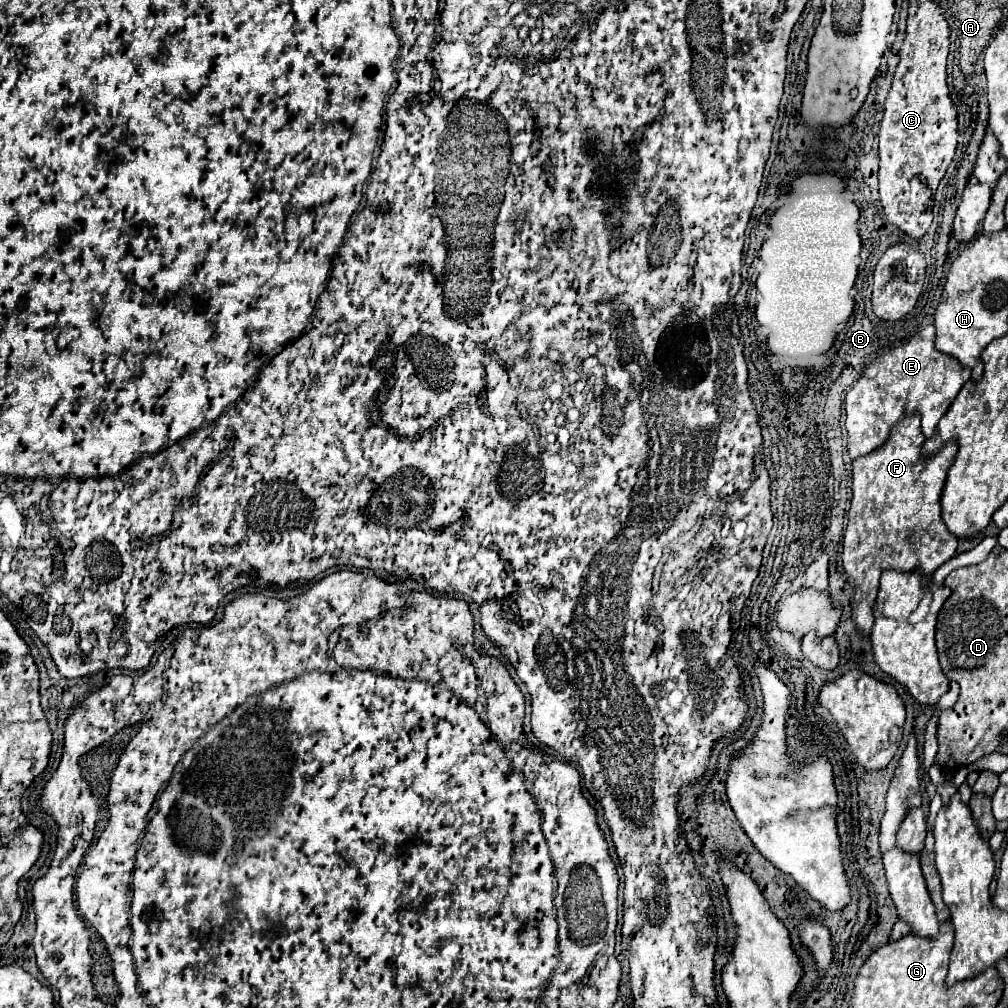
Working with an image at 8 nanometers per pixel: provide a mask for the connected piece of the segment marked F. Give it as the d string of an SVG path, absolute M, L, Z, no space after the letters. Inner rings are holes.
M912 414L892 426L892 434L884 446L864 458L852 460L854 496L842 542L842 566L854 588L852 620L866 636L874 624L874 604L884 570L920 570L930 576L950 560L958 548L958 538L948 532L940 518L940 494L948 466L952 466L952 458L956 458L956 442L946 442L936 454L924 456L924 440L920 414Z

